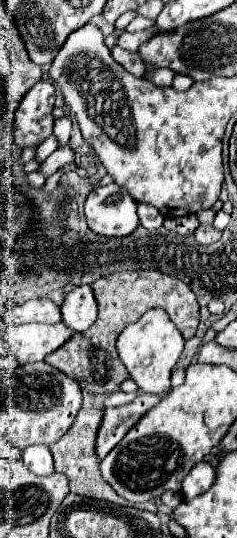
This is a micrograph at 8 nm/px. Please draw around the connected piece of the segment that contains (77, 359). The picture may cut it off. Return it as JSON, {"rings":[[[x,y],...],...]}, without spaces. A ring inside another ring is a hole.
{"rings":[[[127,270],[127,272],[115,272],[111,276],[103,276],[91,284],[99,316],[95,324],[83,332],[83,336],[71,336],[61,348],[51,352],[51,356],[45,356],[45,362],[53,368],[59,368],[61,372],[77,378],[81,382],[83,390],[89,390],[93,394],[111,394],[117,392],[121,382],[127,376],[127,370],[123,368],[123,362],[119,360],[115,352],[115,340],[119,332],[137,322],[147,310],[151,308],[163,308],[171,322],[181,330],[181,336],[185,340],[193,338],[199,324],[199,304],[193,294],[193,290],[179,278],[163,274],[159,270]]]}

